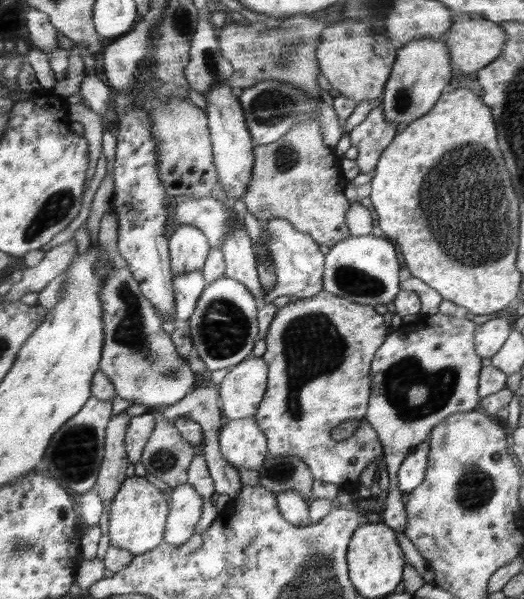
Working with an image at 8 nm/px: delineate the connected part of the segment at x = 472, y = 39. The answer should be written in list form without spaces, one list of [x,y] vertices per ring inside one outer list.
[[[474,17],[453,24],[444,38],[450,49],[450,58],[459,71],[473,73],[500,57],[508,35],[497,23]]]

